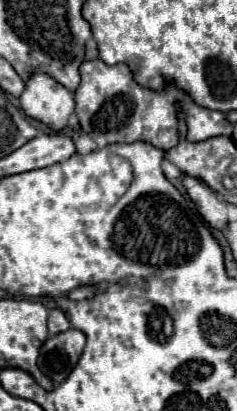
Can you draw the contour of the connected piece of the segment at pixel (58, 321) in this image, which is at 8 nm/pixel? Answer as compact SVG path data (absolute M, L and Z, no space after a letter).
M53 309L49 311L49 335L57 335L57 333L63 333L71 327L69 319L65 317L65 313L61 309Z

